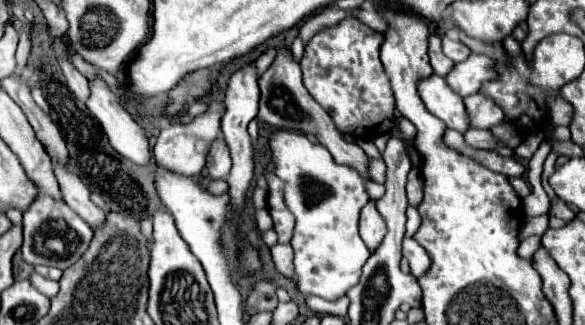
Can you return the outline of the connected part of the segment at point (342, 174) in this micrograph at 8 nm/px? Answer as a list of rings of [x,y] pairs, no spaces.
[[[276,130],[268,140],[274,174],[284,180],[284,204],[296,218],[296,228],[292,236],[294,248],[294,266],[296,266],[296,284],[302,294],[316,294],[324,300],[338,300],[350,288],[354,288],[360,280],[362,266],[366,264],[370,252],[364,240],[358,234],[360,210],[368,204],[370,196],[366,192],[366,180],[356,172],[356,168],[348,168],[344,164],[336,164],[334,156],[322,146],[310,142],[304,134],[294,130]]]

